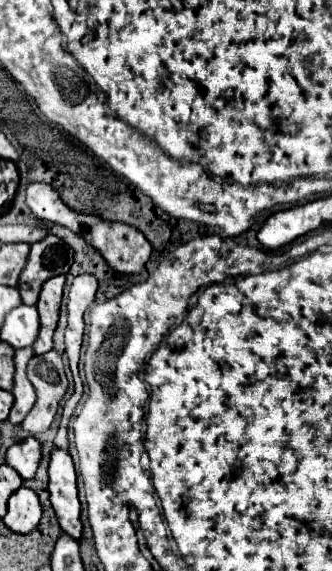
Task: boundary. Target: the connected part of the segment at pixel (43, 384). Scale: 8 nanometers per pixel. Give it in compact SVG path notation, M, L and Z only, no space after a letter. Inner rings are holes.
M54 350L32 356L28 362L28 380L36 390L36 402L20 426L30 434L40 434L50 428L68 386L62 358Z

